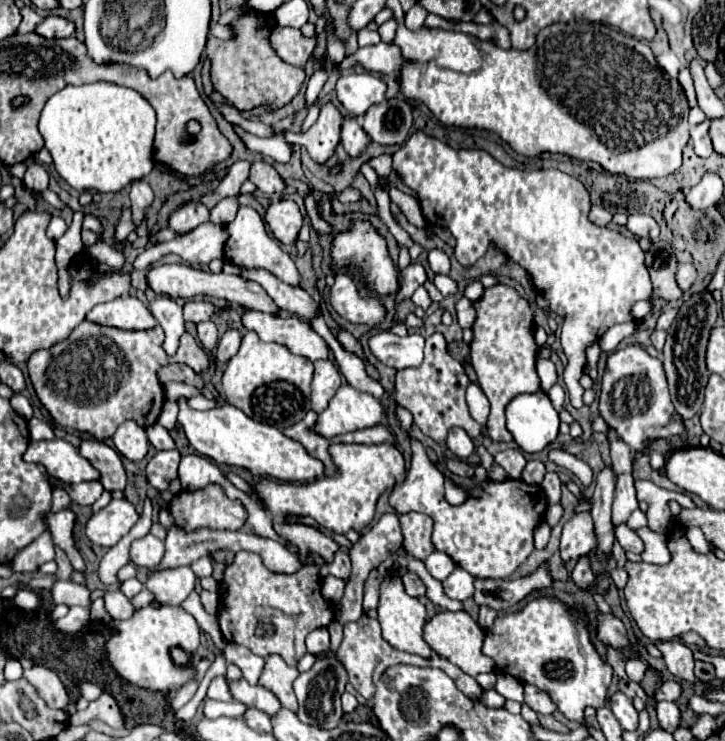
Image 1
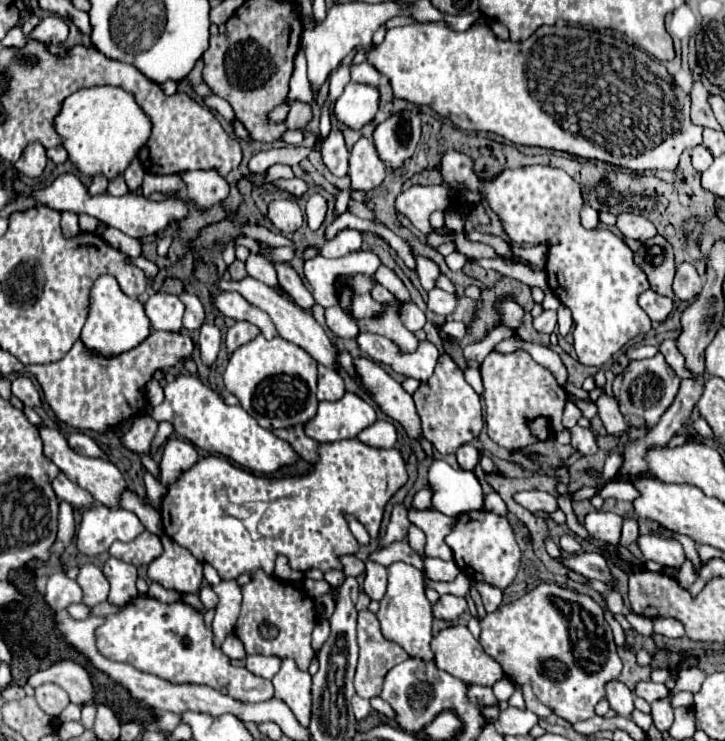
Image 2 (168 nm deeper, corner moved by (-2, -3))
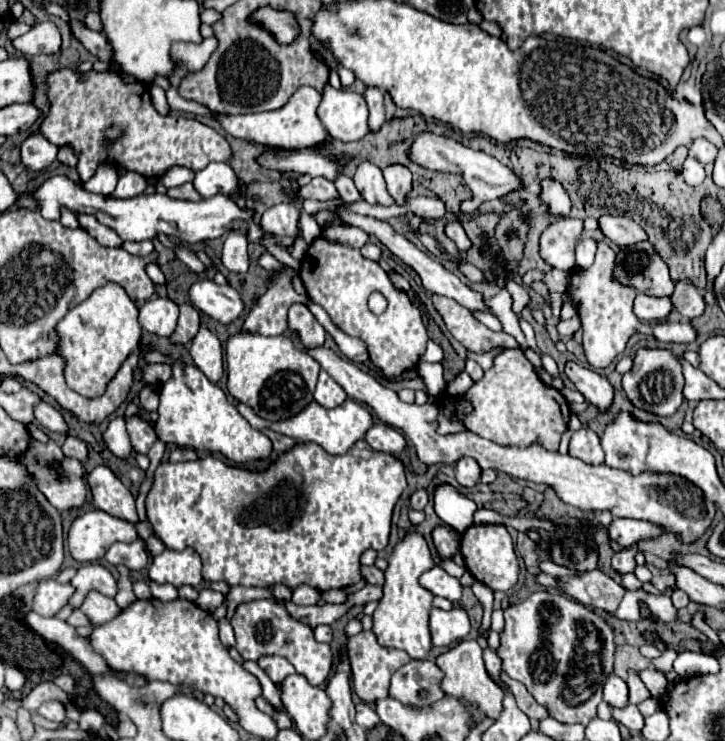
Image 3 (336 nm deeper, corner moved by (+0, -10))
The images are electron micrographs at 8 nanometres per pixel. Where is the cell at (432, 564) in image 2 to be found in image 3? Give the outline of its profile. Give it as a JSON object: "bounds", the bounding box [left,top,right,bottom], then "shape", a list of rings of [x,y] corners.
{"bounds":[419,564,463,604],"shape":[[[439,564],[433,566],[431,570],[427,570],[421,578],[419,578],[421,586],[427,588],[431,594],[435,596],[443,596],[447,600],[451,600],[453,604],[457,604],[461,600],[461,594],[463,594],[463,588],[459,584],[457,578],[449,576]]]}

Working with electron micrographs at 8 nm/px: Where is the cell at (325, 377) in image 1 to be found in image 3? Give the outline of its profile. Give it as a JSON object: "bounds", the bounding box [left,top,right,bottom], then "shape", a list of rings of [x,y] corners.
{"bounds":[315,370,347,408],"shape":[[[321,370],[319,382],[317,382],[317,390],[315,390],[315,400],[323,408],[335,408],[335,406],[343,404],[345,398],[347,398],[345,390],[325,370]]]}

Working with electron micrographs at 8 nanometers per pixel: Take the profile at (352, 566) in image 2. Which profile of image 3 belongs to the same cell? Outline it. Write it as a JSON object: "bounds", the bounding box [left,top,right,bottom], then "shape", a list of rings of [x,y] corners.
{"bounds":[361,566,383,586],"shape":[[[361,566],[361,576],[365,578],[367,584],[373,586],[383,586],[383,572],[377,570],[375,566]]]}

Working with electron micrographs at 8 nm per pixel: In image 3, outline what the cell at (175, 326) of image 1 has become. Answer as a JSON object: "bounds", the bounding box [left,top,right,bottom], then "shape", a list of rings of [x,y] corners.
{"bounds":[139,298,179,336],"shape":[[[169,298],[147,300],[139,310],[139,324],[157,336],[171,336],[179,318],[179,306]]]}

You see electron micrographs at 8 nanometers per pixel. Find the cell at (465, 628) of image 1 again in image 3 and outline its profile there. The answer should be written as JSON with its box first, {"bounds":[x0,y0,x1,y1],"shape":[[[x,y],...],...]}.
{"bounds":[437,640,503,718],"shape":[[[461,640],[447,652],[437,656],[437,666],[443,670],[443,682],[441,690],[447,696],[455,696],[467,702],[475,702],[489,718],[497,718],[501,712],[501,700],[503,700],[503,690],[489,678],[483,658],[481,658],[481,646],[475,640]]]}

